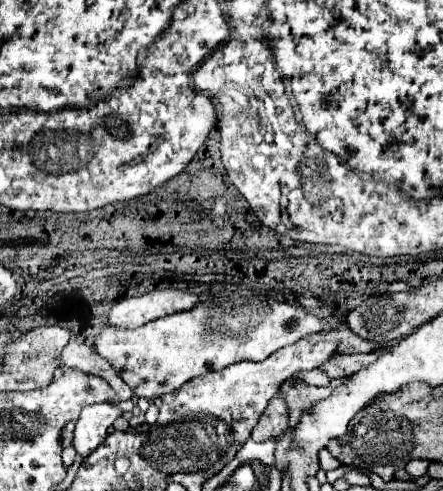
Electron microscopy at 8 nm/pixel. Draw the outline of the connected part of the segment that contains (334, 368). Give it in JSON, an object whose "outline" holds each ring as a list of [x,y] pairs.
{"outline":[[[383,349],[367,355],[333,355],[329,361],[325,361],[325,365],[321,365],[321,371],[325,371],[329,379],[349,377],[351,373],[369,367],[379,355],[383,355]]]}

